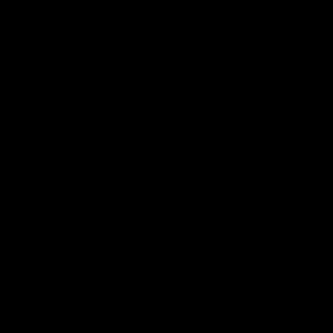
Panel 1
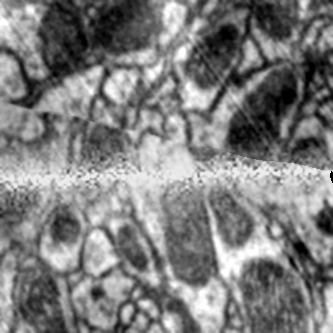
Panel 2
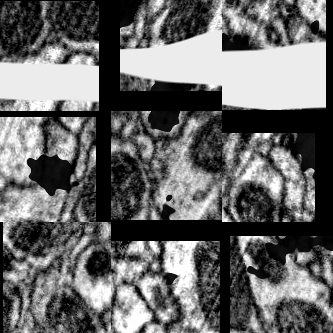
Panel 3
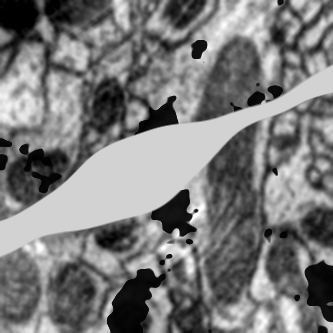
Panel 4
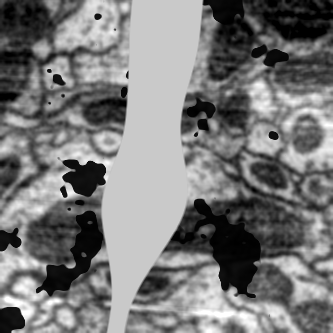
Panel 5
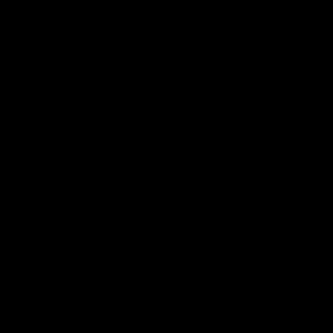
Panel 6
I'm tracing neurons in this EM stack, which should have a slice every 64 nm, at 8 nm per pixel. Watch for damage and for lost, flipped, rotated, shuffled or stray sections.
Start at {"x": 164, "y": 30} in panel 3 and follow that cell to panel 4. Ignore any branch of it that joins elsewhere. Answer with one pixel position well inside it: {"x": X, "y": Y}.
{"x": 185, "y": 0}

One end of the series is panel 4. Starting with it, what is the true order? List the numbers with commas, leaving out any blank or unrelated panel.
4, 5, 2, 3

